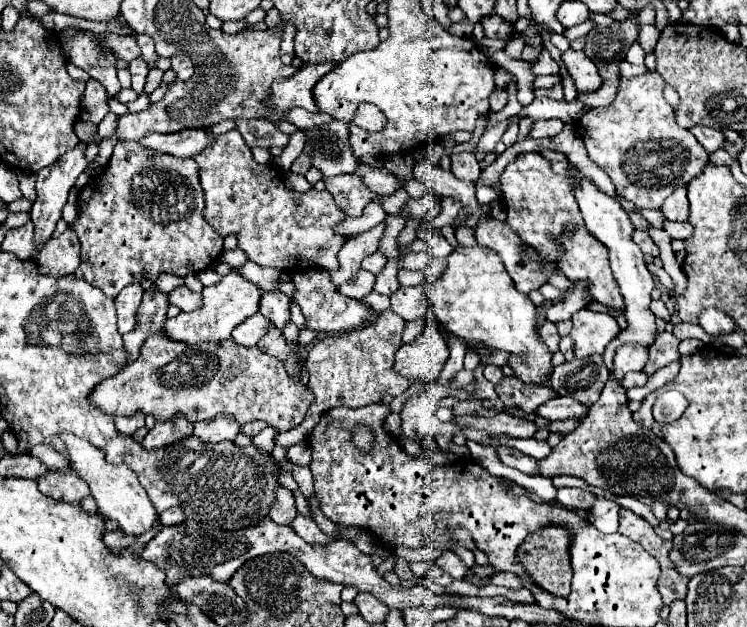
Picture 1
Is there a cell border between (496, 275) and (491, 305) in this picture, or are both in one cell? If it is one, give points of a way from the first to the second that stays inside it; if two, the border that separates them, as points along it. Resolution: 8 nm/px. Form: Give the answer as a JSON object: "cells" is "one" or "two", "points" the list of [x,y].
{"cells":"one","points":[[491,290]]}

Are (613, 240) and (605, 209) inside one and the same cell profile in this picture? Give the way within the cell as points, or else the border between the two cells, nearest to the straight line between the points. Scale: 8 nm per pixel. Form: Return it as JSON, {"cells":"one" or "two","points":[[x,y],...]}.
{"cells":"one","points":[[608,222]]}

